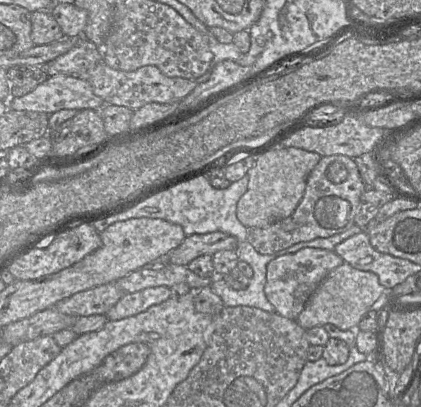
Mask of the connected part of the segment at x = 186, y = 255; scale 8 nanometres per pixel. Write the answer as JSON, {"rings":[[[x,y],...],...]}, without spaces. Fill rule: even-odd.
{"rings":[[[213,232],[186,236],[184,241],[172,250],[167,260],[176,265],[187,266],[201,255],[213,255],[220,250],[236,250],[237,239],[229,234]]]}

